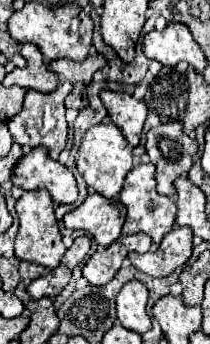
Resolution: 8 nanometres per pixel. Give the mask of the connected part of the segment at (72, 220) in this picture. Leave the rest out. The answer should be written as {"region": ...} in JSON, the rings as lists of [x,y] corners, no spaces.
{"region":[[[99,193],[87,195],[87,199],[65,217],[67,229],[81,229],[93,237],[99,245],[107,247],[119,239],[125,223],[125,207],[119,199],[107,199]]]}

